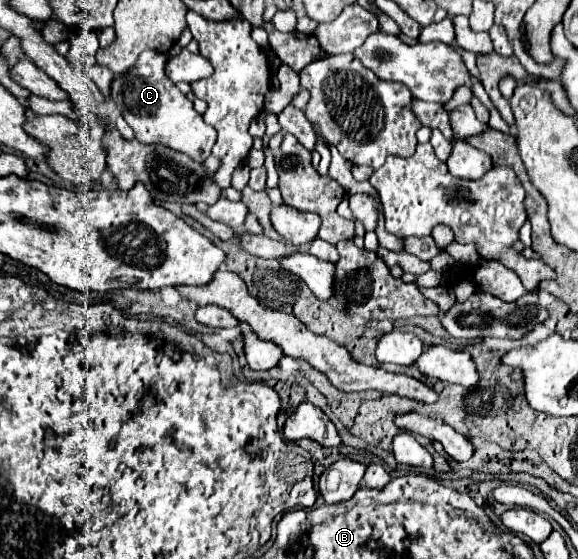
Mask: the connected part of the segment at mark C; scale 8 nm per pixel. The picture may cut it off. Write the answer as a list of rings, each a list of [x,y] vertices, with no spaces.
[[[144,51],[136,65],[112,83],[112,101],[120,109],[124,121],[132,127],[134,135],[142,143],[160,143],[174,151],[186,153],[190,159],[202,163],[216,141],[216,131],[204,123],[202,115],[194,109],[192,101],[182,95],[176,85],[164,73],[166,57],[158,51]]]

